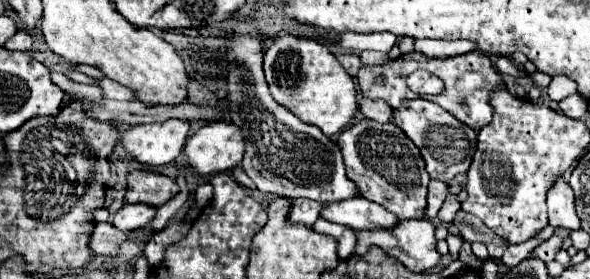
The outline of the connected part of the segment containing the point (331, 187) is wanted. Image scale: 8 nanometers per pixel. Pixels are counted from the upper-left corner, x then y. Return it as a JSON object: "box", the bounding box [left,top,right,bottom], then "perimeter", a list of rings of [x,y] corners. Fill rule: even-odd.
{"box":[228,25,360,203],"perimeter":[[[232,25],[228,61],[236,63],[236,71],[228,73],[228,95],[230,119],[236,123],[246,139],[246,155],[242,159],[242,169],[254,181],[254,185],[270,195],[284,197],[306,197],[320,203],[338,203],[338,199],[348,199],[360,195],[356,183],[346,175],[346,167],[340,155],[340,147],[318,127],[306,125],[286,107],[278,107],[268,91],[262,69],[262,43],[260,35],[250,25]]]}

